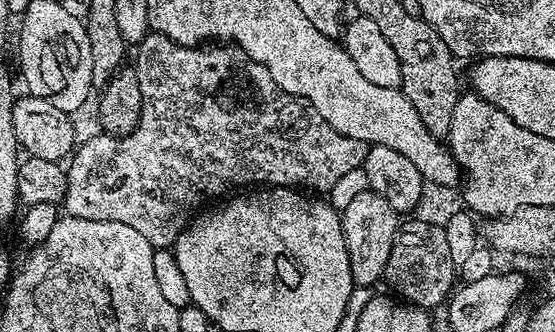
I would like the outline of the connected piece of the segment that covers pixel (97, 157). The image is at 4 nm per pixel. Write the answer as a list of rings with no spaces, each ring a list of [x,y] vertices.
[[[155,32],[148,33],[135,47],[135,50],[134,69],[138,76],[138,88],[142,88],[142,116],[138,120],[138,128],[134,128],[134,132],[130,132],[124,138],[114,138],[111,134],[96,132],[96,135],[89,142],[81,141],[77,145],[66,166],[68,188],[62,203],[62,210],[64,209],[63,213],[67,217],[81,218],[82,220],[114,220],[118,224],[130,224],[130,228],[135,228],[141,236],[146,236],[146,240],[150,240],[150,244],[154,248],[168,248],[175,243],[176,238],[188,227],[189,222],[197,217],[205,207],[239,191],[241,188],[282,186],[285,188],[303,188],[308,192],[327,192],[334,188],[335,182],[341,176],[346,176],[346,172],[354,172],[363,167],[368,155],[369,143],[354,140],[354,136],[346,136],[342,132],[338,132],[330,123],[322,120],[320,113],[313,110],[307,102],[286,93],[282,88],[278,88],[278,84],[274,84],[274,76],[270,76],[270,72],[266,72],[266,68],[262,64],[249,58],[243,50],[239,48],[229,49],[224,44],[179,46],[178,43],[170,41],[166,35]]]

